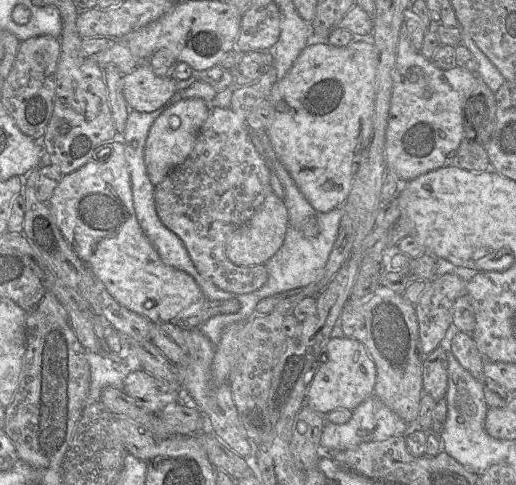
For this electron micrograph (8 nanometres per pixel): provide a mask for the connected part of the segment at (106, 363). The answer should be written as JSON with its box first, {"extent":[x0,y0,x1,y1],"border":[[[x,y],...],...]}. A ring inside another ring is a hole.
{"extent":[87,351,127,403],"border":[[[87,351],[87,359],[91,373],[88,403],[100,401],[101,391],[106,386],[123,390],[127,372],[123,372],[110,358],[99,353]]]}

